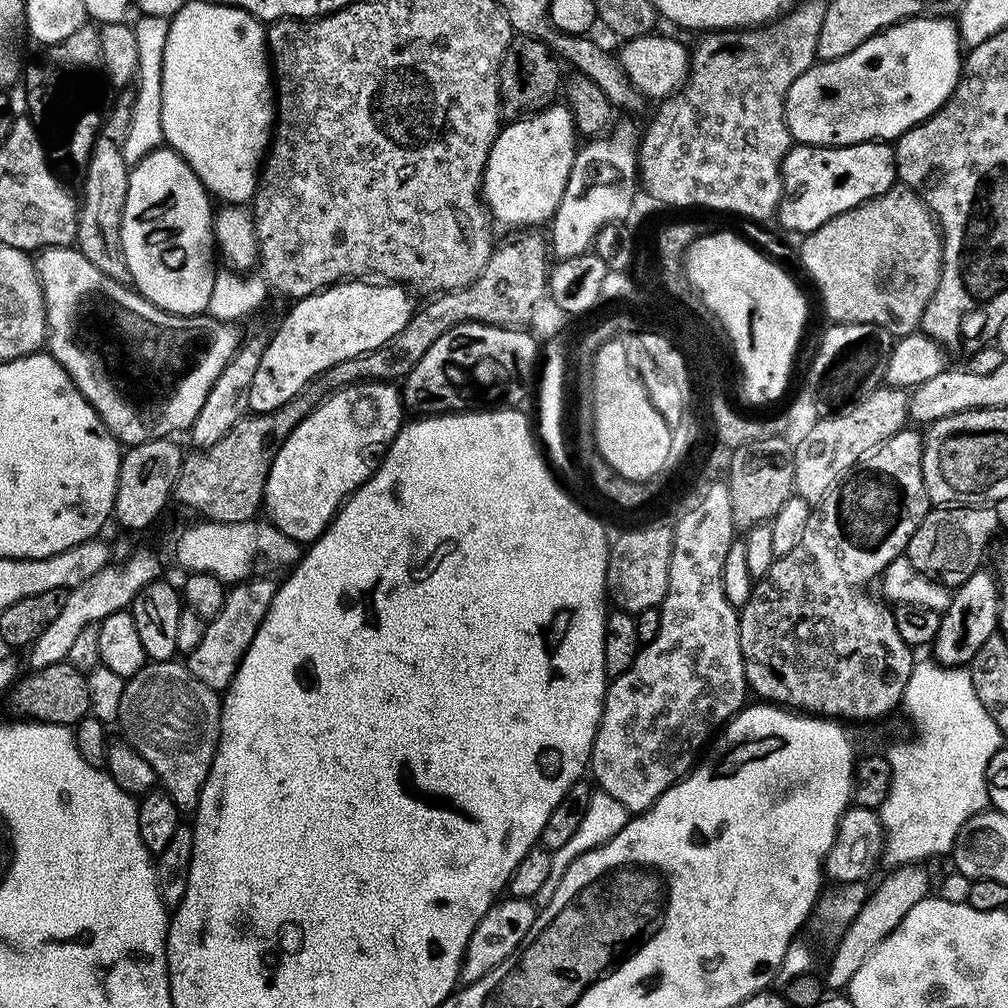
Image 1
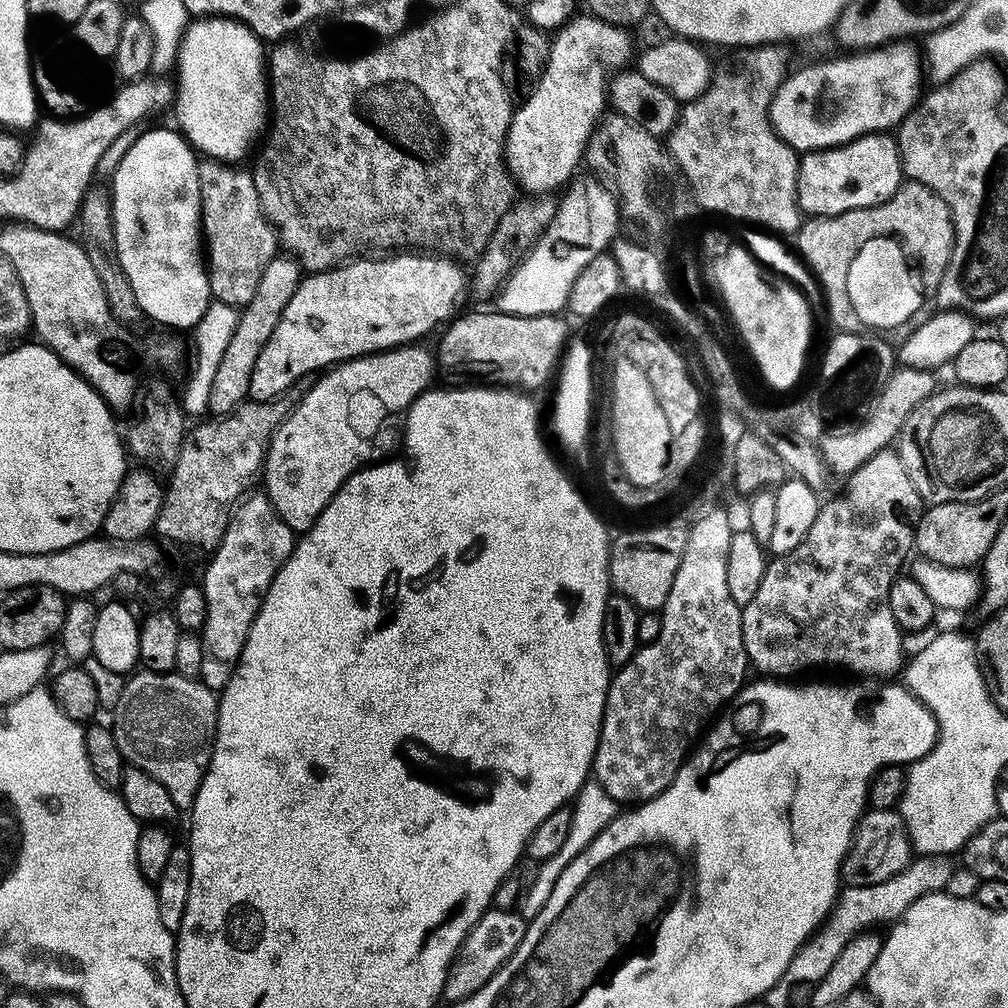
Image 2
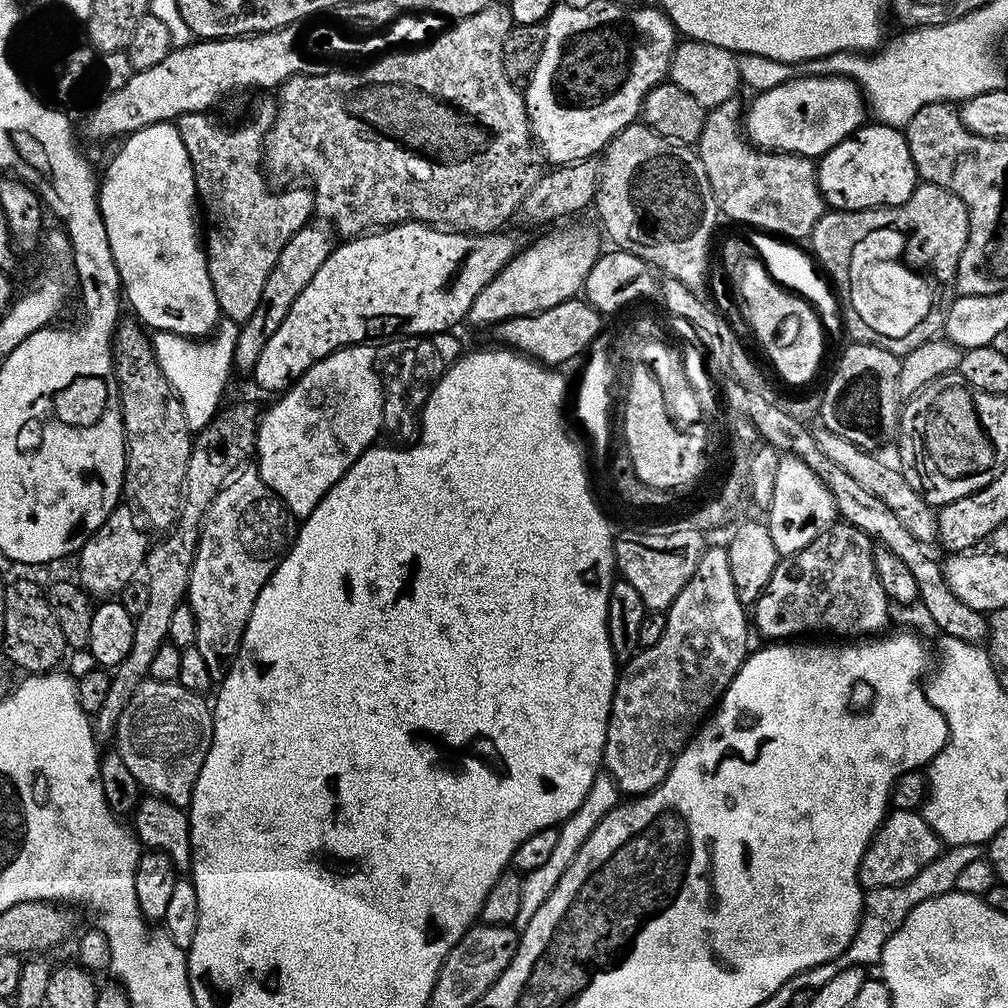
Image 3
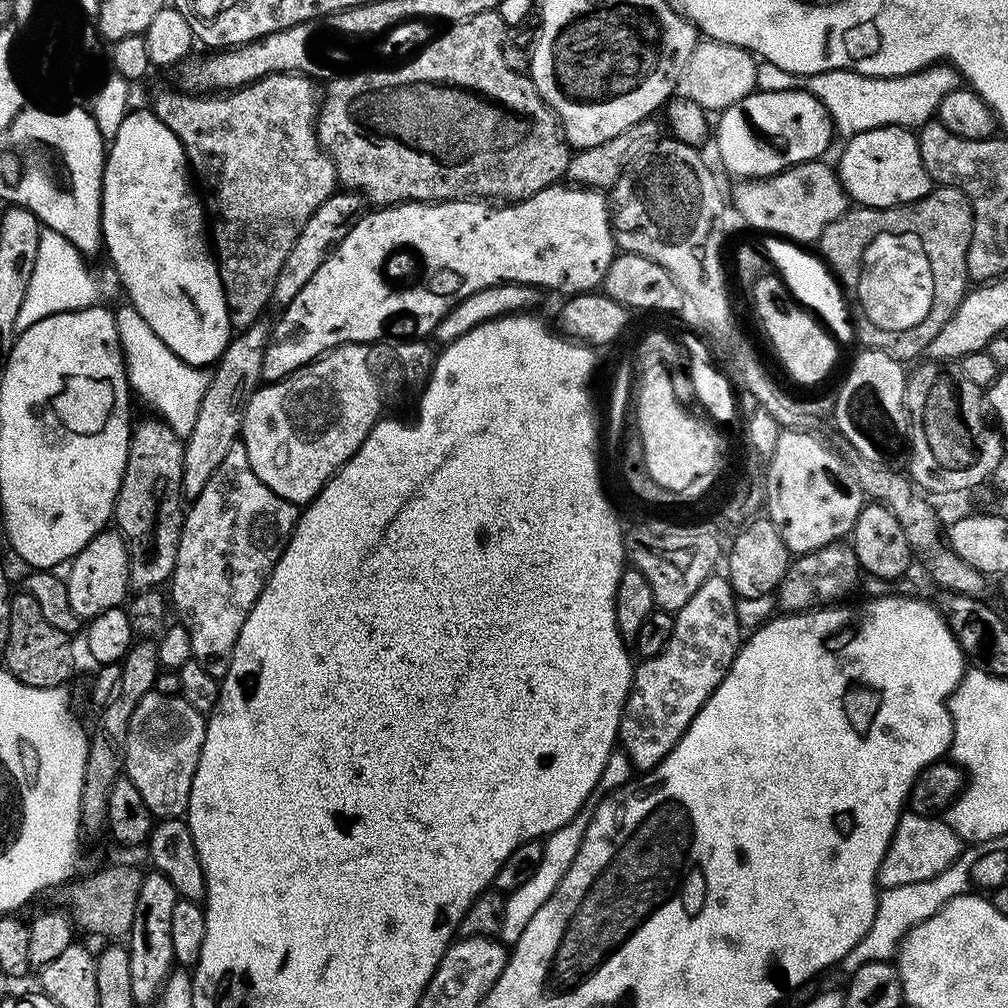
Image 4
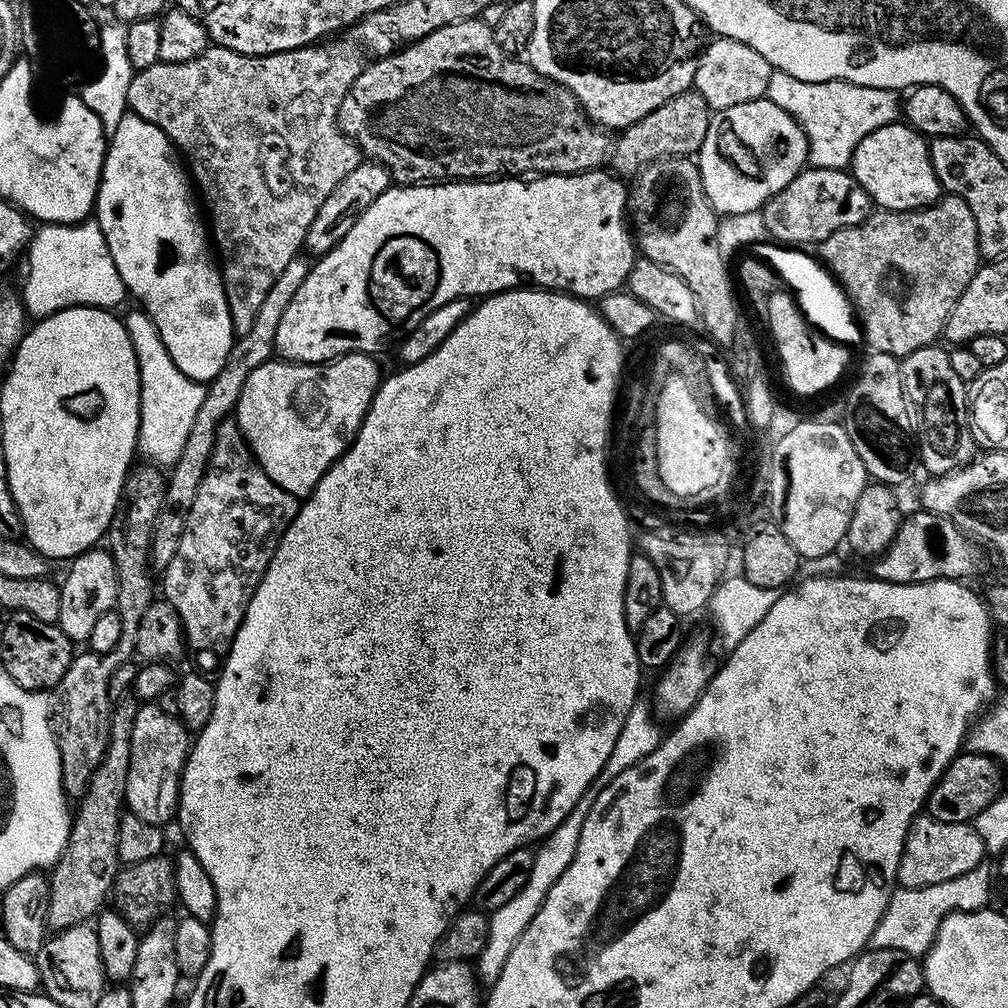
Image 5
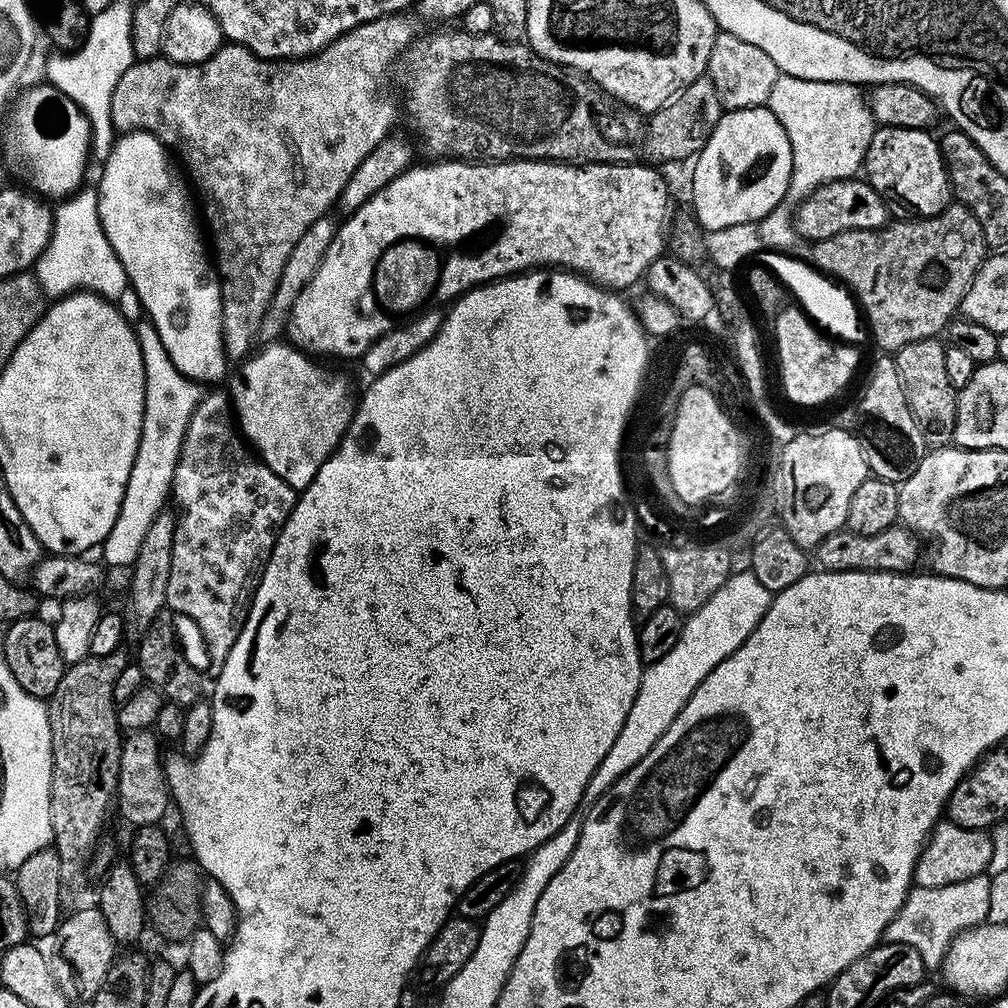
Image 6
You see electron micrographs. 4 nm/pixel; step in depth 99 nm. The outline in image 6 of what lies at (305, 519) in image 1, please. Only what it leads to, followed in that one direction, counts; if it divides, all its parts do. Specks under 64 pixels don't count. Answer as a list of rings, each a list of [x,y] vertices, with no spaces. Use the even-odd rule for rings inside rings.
[[[268,342],[260,353],[249,355],[239,365],[230,387],[230,404],[234,409],[238,427],[247,443],[282,482],[297,490],[303,490],[314,482],[322,462],[331,458],[332,451],[339,446],[341,438],[352,421],[354,396],[344,376],[327,372],[315,364],[311,355],[288,342]]]

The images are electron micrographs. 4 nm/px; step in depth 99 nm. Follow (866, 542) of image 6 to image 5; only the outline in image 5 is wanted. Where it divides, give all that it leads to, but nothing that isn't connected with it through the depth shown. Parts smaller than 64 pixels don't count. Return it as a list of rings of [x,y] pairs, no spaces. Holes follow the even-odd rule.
[[[919,510],[903,517],[900,529],[889,548],[871,561],[871,575],[895,584],[921,584],[931,580],[958,580],[972,576],[984,568],[986,552],[967,532],[948,516]]]

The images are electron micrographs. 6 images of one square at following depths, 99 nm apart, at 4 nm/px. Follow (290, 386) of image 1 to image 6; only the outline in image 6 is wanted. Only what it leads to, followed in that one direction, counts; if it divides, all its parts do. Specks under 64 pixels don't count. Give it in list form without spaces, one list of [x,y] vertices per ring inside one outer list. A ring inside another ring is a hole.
[[[444,160],[428,162],[409,167],[407,172],[394,178],[385,188],[378,190],[374,198],[370,198],[358,211],[347,217],[345,224],[336,229],[336,237],[330,242],[330,250],[326,250],[326,258],[318,266],[314,278],[306,282],[306,290],[298,294],[298,302],[294,302],[294,310],[290,310],[290,322],[286,333],[287,339],[295,347],[308,354],[321,352],[324,356],[356,356],[363,357],[364,351],[374,341],[382,338],[390,330],[412,319],[424,309],[436,305],[444,306],[464,295],[469,288],[482,284],[491,284],[505,276],[515,276],[521,272],[533,270],[567,270],[577,273],[586,280],[609,290],[624,290],[631,284],[645,279],[648,267],[656,259],[665,255],[664,223],[672,212],[672,200],[668,197],[668,184],[659,176],[655,167],[647,163],[631,164],[589,164],[580,162],[557,162],[555,160],[502,160],[499,162],[469,162],[467,160]]]

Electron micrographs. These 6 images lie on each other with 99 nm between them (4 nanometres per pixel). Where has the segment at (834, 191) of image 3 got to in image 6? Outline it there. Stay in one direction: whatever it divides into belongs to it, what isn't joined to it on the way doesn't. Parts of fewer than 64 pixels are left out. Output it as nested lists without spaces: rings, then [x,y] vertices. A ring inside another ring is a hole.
[[[877,127],[870,146],[862,153],[862,176],[888,204],[896,218],[937,216],[953,203],[948,165],[940,153],[940,141],[923,128]]]

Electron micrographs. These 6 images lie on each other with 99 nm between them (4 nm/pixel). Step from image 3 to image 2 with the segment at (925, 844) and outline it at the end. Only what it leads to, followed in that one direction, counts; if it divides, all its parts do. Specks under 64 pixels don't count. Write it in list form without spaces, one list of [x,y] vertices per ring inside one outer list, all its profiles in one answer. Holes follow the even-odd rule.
[[[872,808],[865,811],[856,825],[840,875],[847,886],[874,886],[874,882],[886,882],[886,878],[901,872],[913,858],[912,839],[899,811]]]

